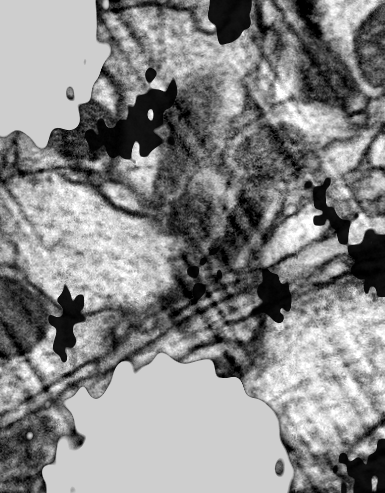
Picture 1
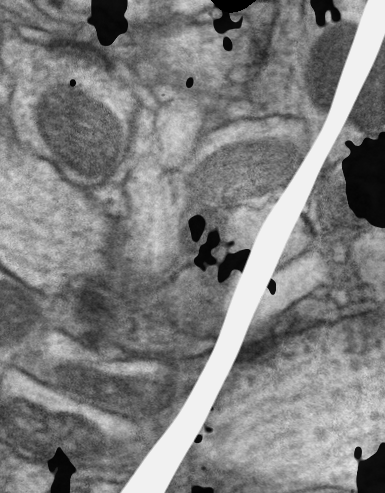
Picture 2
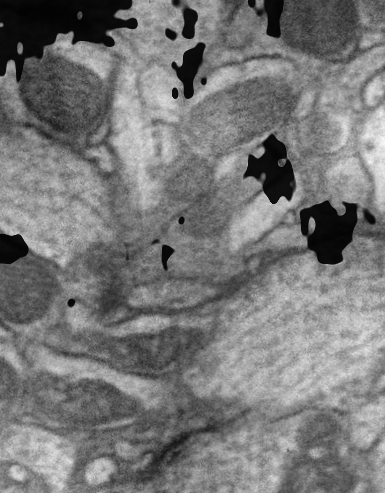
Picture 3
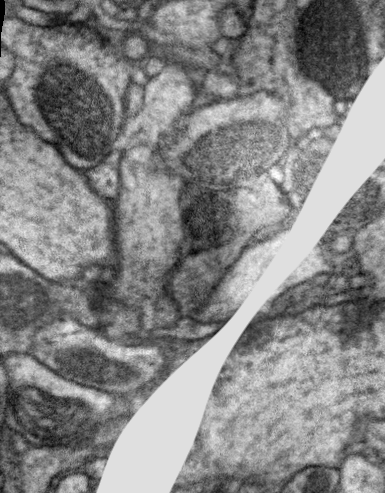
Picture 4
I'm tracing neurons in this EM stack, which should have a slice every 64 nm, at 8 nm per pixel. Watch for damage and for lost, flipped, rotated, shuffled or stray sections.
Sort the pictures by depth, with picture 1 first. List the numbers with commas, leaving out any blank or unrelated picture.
1, 3, 2, 4

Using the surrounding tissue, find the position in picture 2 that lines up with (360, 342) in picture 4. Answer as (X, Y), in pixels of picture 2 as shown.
(371, 361)

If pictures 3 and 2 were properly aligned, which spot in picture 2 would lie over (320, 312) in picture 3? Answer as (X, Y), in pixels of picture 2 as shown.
(350, 390)

